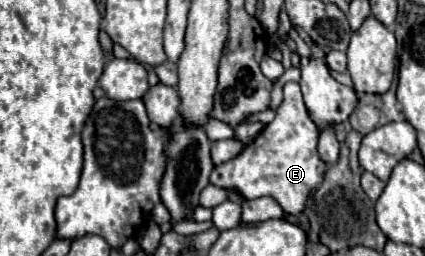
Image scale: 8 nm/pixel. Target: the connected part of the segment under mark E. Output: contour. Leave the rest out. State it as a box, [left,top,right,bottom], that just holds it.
[210,85,326,215]

